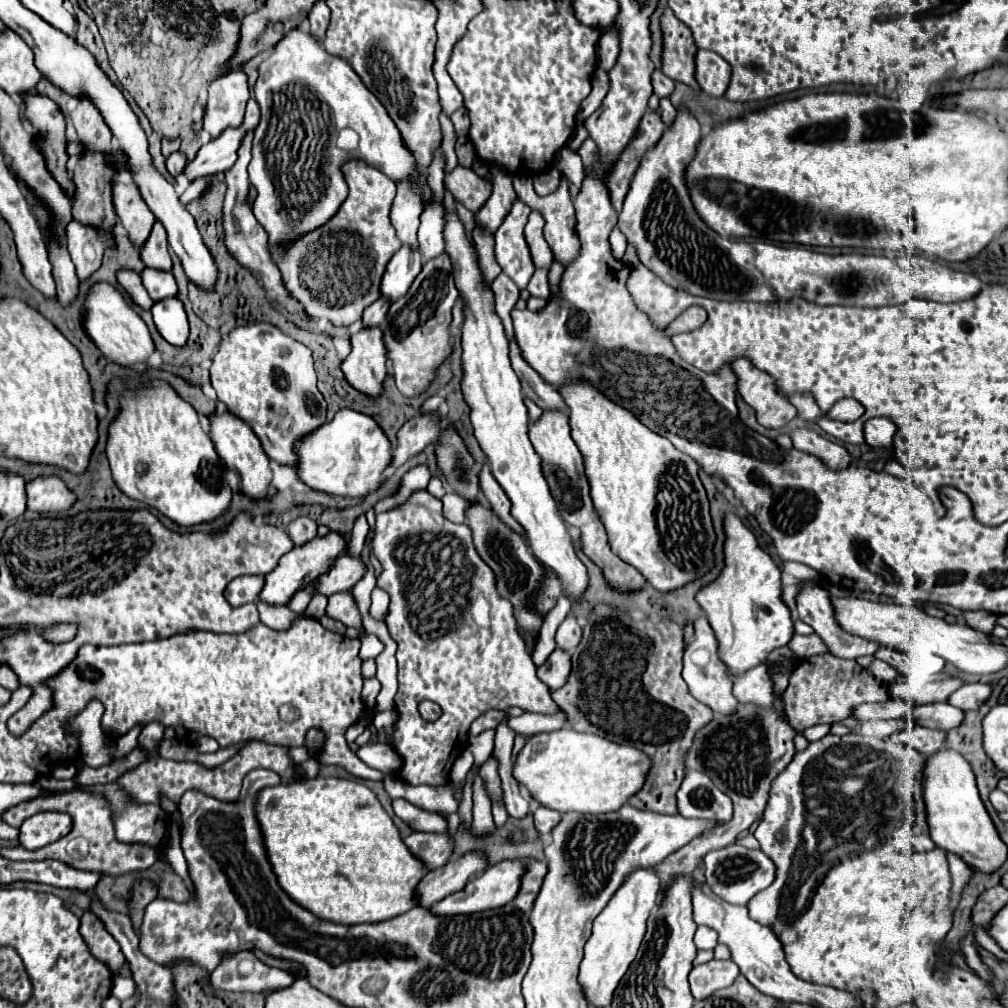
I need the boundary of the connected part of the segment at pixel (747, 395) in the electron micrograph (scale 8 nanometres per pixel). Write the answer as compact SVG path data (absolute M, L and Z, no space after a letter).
M738 358L732 362L738 376L740 396L756 410L758 422L766 428L782 428L796 416L796 408L788 398L776 388L774 378L748 362L748 358Z

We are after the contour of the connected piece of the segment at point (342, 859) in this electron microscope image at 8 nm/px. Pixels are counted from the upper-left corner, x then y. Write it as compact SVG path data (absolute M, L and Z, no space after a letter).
M312 778L294 784L278 784L258 794L256 816L264 834L268 860L278 876L278 884L296 902L322 920L336 924L382 922L418 906L416 886L426 876L426 866L412 856L392 818L386 814L376 794L362 782L346 778Z

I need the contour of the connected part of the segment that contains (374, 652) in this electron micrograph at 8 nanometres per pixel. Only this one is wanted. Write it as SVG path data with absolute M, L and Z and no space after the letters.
M366 634L364 638L360 638L362 648L360 648L360 656L378 656L384 650L382 640L376 634Z

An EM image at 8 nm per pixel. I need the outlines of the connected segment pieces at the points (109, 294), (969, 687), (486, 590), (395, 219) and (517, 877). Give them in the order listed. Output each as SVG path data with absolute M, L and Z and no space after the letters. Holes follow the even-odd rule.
M96 282L90 286L86 300L84 300L86 316L84 316L84 330L92 338L92 342L98 346L98 350L112 358L116 364L130 366L146 362L146 358L154 352L154 342L150 338L150 332L142 318L126 304L122 294L110 286L108 282Z
M964 684L960 690L956 690L950 696L950 704L960 708L960 710L976 710L980 708L992 694L992 688L988 684Z
M416 490L402 506L376 514L374 554L384 568L376 586L390 596L390 608L384 622L392 640L398 644L398 692L394 700L400 720L394 730L394 748L402 756L402 770L398 772L402 780L430 786L446 784L454 760L466 748L464 742L470 724L490 708L508 710L510 706L518 706L526 712L542 714L558 710L556 702L550 698L548 686L536 676L536 666L518 634L512 604L496 594L496 576L476 554L470 526L446 520L438 498L428 490ZM422 700L432 700L442 708L442 716L436 722L420 718L418 704Z
M400 184L390 216L392 216L392 224L396 228L398 238L404 244L410 244L412 248L418 248L416 230L420 224L420 220L418 220L420 214L422 214L420 198L416 196L416 192L412 188L408 188L406 184Z
M502 860L494 866L490 866L484 874L472 878L464 890L454 892L454 894L446 896L444 900L440 900L436 906L432 906L432 912L444 914L444 916L454 916L454 914L472 914L472 912L492 910L492 908L504 906L516 898L524 872L526 872L526 866L522 860Z

